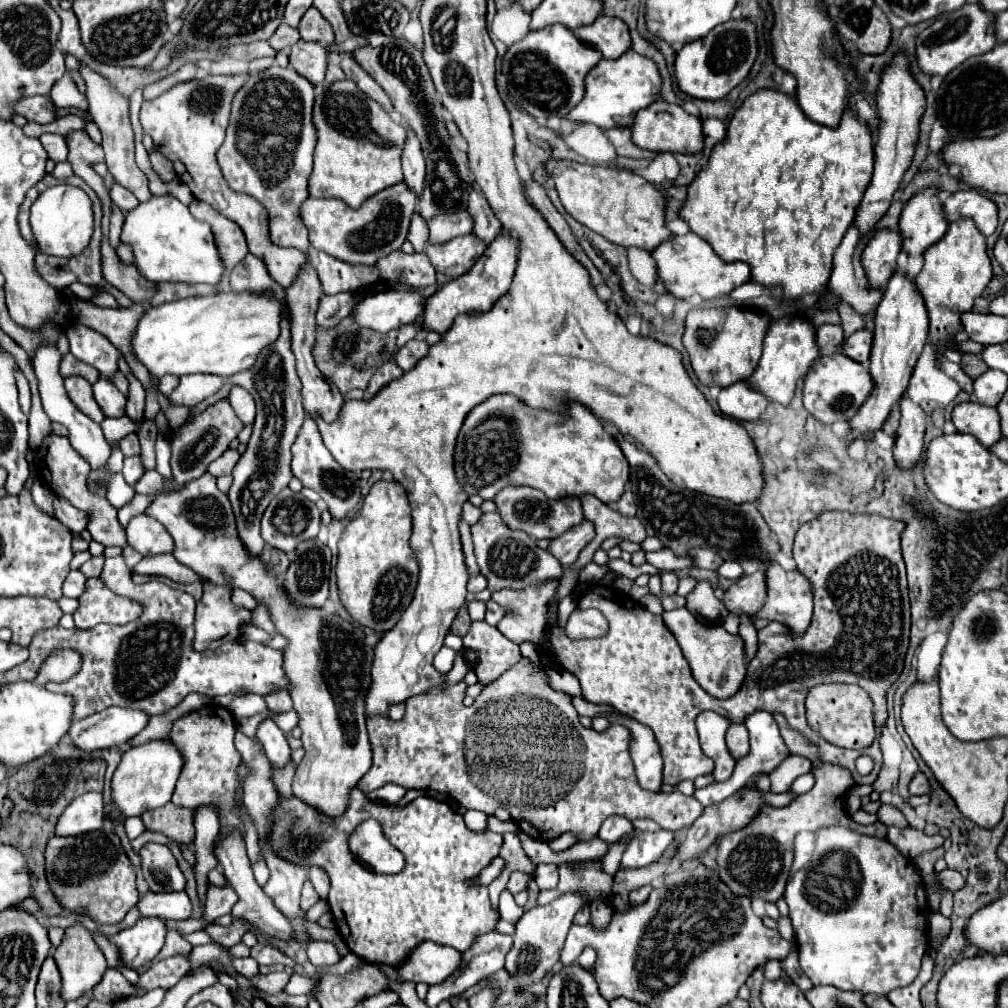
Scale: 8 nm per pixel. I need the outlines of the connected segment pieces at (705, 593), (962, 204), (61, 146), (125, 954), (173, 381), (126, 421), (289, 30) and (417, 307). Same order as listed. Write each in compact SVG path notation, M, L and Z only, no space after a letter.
M706 580L698 582L698 586L686 596L686 608L696 618L712 622L714 626L720 626L726 620L726 614L728 614L724 604L714 596L712 584L706 582Z
M974 188L954 192L944 202L944 212L946 212L948 222L954 222L958 218L972 218L984 236L994 234L998 226L996 204L988 196L976 192Z
M42 134L40 136L42 146L48 152L48 158L54 162L64 162L68 156L68 146L64 136L56 136L56 134Z
M138 918L132 928L122 930L110 940L120 948L122 962L128 968L138 968L160 952L166 932L166 922L162 918Z
M165 375L159 379L158 388L161 393L169 396L171 394L172 390L174 390L174 388L176 388L176 386L178 386L178 384L179 384L178 377L171 376L171 375Z
M122 416L122 418L106 418L102 422L102 428L104 428L104 434L132 434L132 432L138 432L140 430L140 424L136 426L128 416Z
M280 24L280 28L274 32L274 36L270 38L270 46L274 50L284 50L292 44L296 44L300 40L300 34L296 28L288 26L288 24Z
M386 290L360 300L354 308L354 320L362 328L376 332L398 330L402 324L414 324L424 314L424 298L416 290Z

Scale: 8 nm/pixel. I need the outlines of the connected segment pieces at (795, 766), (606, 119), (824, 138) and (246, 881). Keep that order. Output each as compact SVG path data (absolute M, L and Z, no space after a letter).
M786 756L784 762L770 774L770 792L776 792L776 794L782 794L782 792L788 792L792 782L802 776L802 774L808 774L812 770L812 764L804 758L804 756Z
M628 50L624 56L616 60L602 58L596 68L588 74L586 80L586 96L584 100L568 114L572 122L590 122L596 124L602 130L614 128L614 126L630 126L636 112L640 108L646 108L658 98L662 86L660 72L652 60L646 56L640 56L632 50Z
M760 88L752 96L748 96L742 102L742 106L734 112L724 144L718 144L710 152L708 168L700 170L698 176L694 178L694 182L688 186L688 198L686 198L686 204L680 212L680 216L688 222L688 226L694 234L704 238L722 256L722 260L726 260L726 262L742 260L742 262L750 264L752 266L752 282L760 282L764 286L780 286L784 290L784 300L800 300L806 294L826 292L826 282L832 272L832 254L838 248L838 244L842 242L846 230L850 228L850 224L854 220L854 212L856 212L856 206L860 204L860 196L864 194L866 186L870 184L872 168L874 168L874 152L872 152L870 128L866 124L860 124L858 114L852 108L848 108L844 112L838 128L828 128L828 126L812 122L802 112L802 108L798 106L796 94L786 94L786 92L772 90L772 88Z
M232 834L224 840L218 840L216 844L216 856L218 856L218 864L222 866L224 870L224 876L228 880L228 884L238 892L240 900L234 904L232 908L232 916L234 918L246 918L250 924L258 926L262 932L266 932L268 936L274 936L274 938L292 938L294 932L292 932L292 926L288 922L288 918L276 910L276 906L268 900L268 896L264 896L262 888L256 884L254 876L252 876L252 868L250 868L250 860L246 856L246 846L244 846L244 840L240 838L240 834Z

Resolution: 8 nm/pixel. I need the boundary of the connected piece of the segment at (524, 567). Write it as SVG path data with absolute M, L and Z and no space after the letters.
M498 512L482 514L480 522L472 526L472 540L478 566L488 580L488 590L504 590L504 588L526 588L526 584L536 584L536 580L560 578L562 566L554 556L548 556L546 550L540 550L534 540L524 532L512 532L500 520Z

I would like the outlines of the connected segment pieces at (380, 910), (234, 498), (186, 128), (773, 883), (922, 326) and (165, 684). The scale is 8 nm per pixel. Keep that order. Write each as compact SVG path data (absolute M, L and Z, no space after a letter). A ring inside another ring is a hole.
M352 790L348 812L334 822L302 800L280 800L280 824L276 824L268 844L296 864L316 864L326 870L332 882L328 906L336 930L350 952L364 962L398 966L424 940L464 952L478 932L494 930L500 920L498 910L490 904L488 890L472 886L470 880L498 856L502 836L468 830L458 812L430 796L418 796L406 806L388 806L368 800L360 790ZM368 818L380 822L390 844L404 854L406 868L400 874L372 874L352 856L348 836Z
M284 324L284 332L280 334L280 340L276 340L272 348L264 348L254 368L250 368L248 372L230 376L216 396L210 396L194 406L188 420L212 405L212 402L228 397L234 386L242 386L254 396L258 414L256 414L254 432L248 442L248 448L232 472L234 484L228 492L228 498L230 498L230 504L236 516L236 530L238 530L240 542L244 544L250 556L260 556L264 548L264 540L260 536L260 516L264 514L274 494L280 492L280 488L286 488L288 482L292 480L290 446L294 444L296 432L300 430L300 424L304 422L304 416L306 416L304 406L302 406L302 396L300 396L300 380L298 380L298 374L294 368L294 356L290 350L290 326L288 324Z
M248 74L242 76L206 76L204 80L182 82L160 94L154 100L142 102L140 108L140 124L144 134L148 134L158 152L162 152L172 164L182 182L192 190L194 198L208 202L220 214L234 220L248 242L250 254L264 260L268 274L282 288L286 288L300 272L300 264L304 264L304 252L296 248L274 246L268 238L268 212L264 206L248 194L234 192L224 180L220 166L216 164L216 148L224 142L224 132L230 118L230 104L234 94L240 90Z
M822 764L812 770L816 784L810 792L798 796L786 808L766 806L752 824L740 832L724 836L718 844L718 876L728 884L728 888L738 896L762 898L766 902L778 902L784 894L784 886L788 882L790 866L792 866L792 846L794 836L802 830L818 830L824 826L846 826L860 834L886 838L886 828L876 826L860 826L844 812L844 794L854 786L852 776L844 772L844 768L836 768L834 764Z
M894 272L892 280L888 280L882 292L882 300L876 308L874 320L876 320L876 328L874 328L874 344L870 354L870 376L874 380L874 388L868 400L862 404L860 412L856 412L856 416L852 418L852 430L860 432L862 436L880 430L890 414L892 404L896 404L904 396L908 388L908 380L912 376L918 356L922 354L928 336L928 312L924 300L916 284L900 272Z
M122 556L116 558L106 558L102 576L104 584L108 584L108 588L112 588L112 592L120 594L120 596L128 596L132 600L142 602L144 612L138 620L128 622L124 626L112 626L112 624L98 624L96 628L90 630L80 630L80 628L72 628L66 630L62 626L54 626L54 628L46 628L46 630L38 630L28 646L30 656L24 664L12 668L12 672L4 674L6 682L18 682L18 680L34 680L38 674L38 668L42 666L42 662L46 660L46 656L50 654L52 648L74 648L78 652L82 652L84 662L82 662L82 670L70 678L68 682L62 684L48 684L48 690L52 692L68 692L74 698L74 720L80 720L84 716L90 716L92 712L100 712L106 706L126 706L126 708L140 708L142 712L148 712L150 716L156 714L164 714L166 710L174 708L176 704L182 702L182 694L180 692L200 692L204 696L216 698L216 696L224 696L224 694L260 694L260 696L268 696L280 688L288 690L290 688L290 680L282 668L284 662L284 652L268 648L260 642L250 642L244 638L238 638L234 642L224 642L216 652L196 652L194 650L194 598L182 590L174 590L158 580L150 580L146 584L134 584L130 574L128 574L128 566L124 564Z

